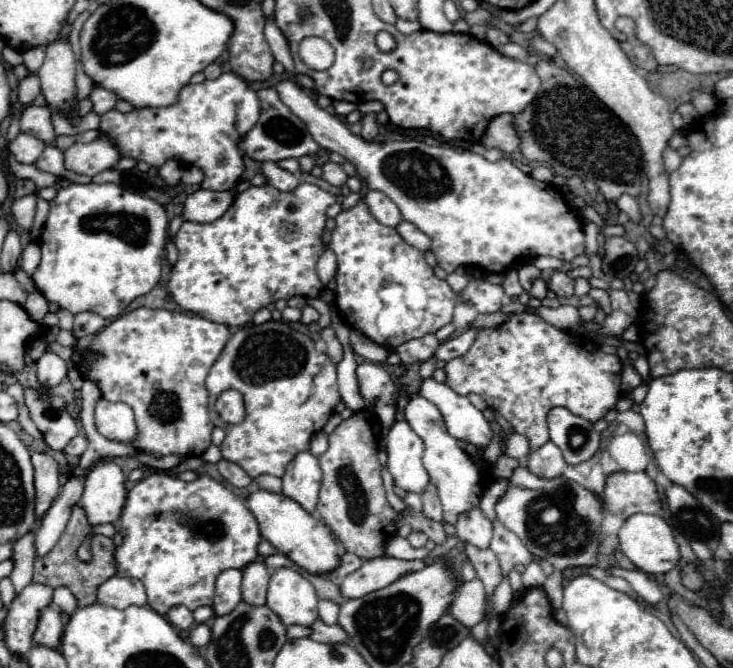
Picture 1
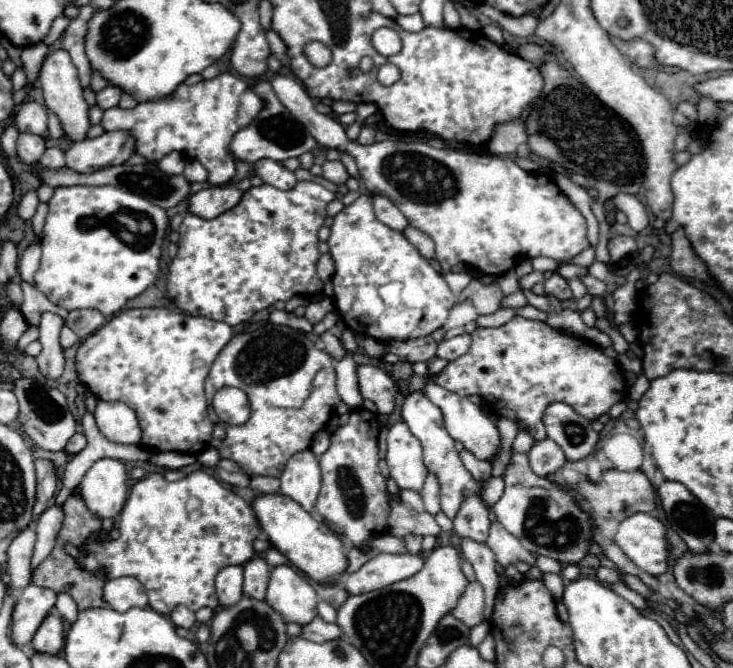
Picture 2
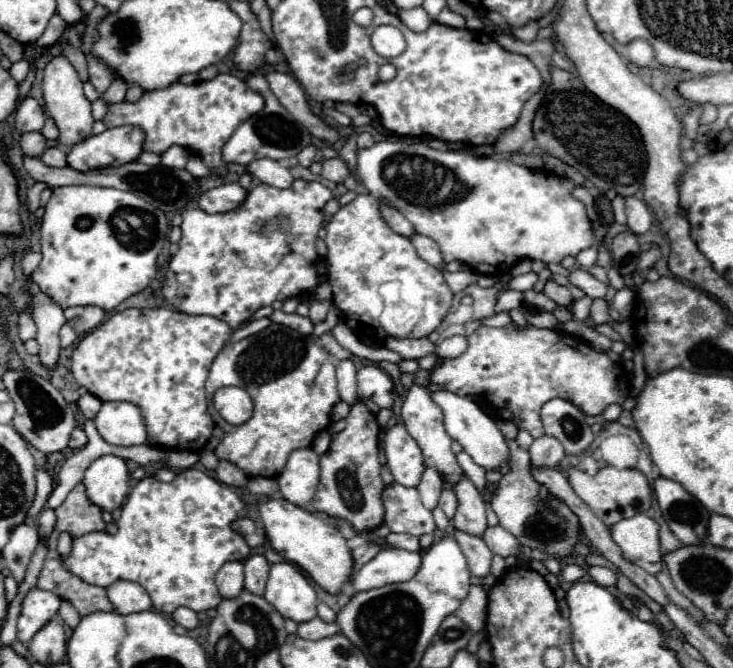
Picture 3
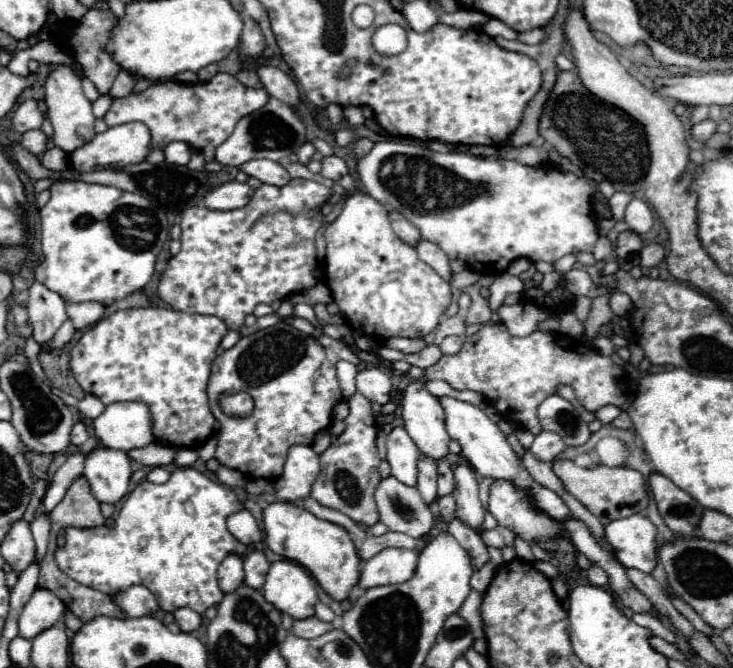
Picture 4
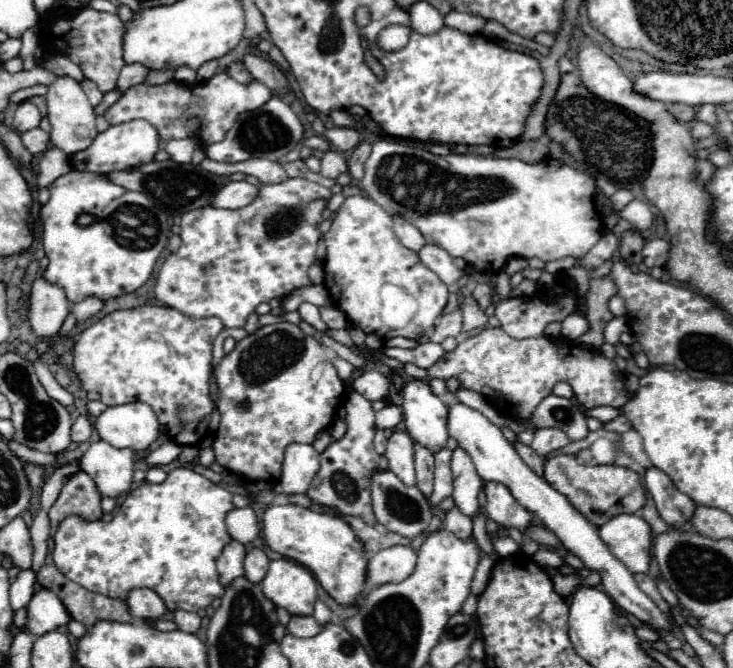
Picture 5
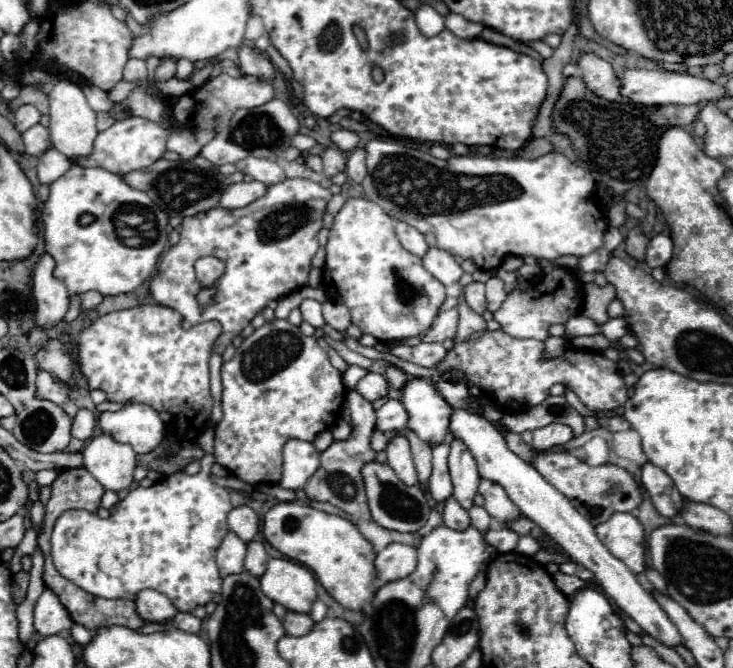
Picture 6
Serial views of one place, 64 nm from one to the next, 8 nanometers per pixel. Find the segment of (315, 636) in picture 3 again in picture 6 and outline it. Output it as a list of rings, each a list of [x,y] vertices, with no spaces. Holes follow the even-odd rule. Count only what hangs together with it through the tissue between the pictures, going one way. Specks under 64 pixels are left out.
[[[286,612],[282,622],[284,622],[288,636],[302,636],[302,634],[310,632],[310,628],[314,624],[308,614],[300,614],[300,612]]]

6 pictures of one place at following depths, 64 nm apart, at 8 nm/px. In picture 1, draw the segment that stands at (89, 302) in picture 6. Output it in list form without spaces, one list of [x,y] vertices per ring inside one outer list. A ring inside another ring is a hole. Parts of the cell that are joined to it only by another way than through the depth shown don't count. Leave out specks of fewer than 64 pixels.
[[[80,312],[74,314],[74,336],[76,338],[84,338],[84,336],[92,336],[96,332],[100,332],[106,326],[106,320],[100,314],[94,312]]]

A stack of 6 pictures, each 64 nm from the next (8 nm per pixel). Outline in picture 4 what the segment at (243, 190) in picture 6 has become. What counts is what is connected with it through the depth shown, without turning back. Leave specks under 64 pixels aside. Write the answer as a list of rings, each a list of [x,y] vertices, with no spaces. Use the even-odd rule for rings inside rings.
[[[226,182],[218,188],[214,188],[204,204],[210,210],[236,210],[236,208],[244,208],[248,204],[248,200],[252,198],[254,188],[250,188],[246,182]]]

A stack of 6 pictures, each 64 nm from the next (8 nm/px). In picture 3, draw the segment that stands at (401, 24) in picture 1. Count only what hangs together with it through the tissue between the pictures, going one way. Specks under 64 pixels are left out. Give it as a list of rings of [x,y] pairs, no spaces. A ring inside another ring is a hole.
[[[422,6],[420,8],[412,8],[412,12],[398,10],[398,16],[414,32],[424,32],[432,24],[432,18],[428,16],[428,12]]]

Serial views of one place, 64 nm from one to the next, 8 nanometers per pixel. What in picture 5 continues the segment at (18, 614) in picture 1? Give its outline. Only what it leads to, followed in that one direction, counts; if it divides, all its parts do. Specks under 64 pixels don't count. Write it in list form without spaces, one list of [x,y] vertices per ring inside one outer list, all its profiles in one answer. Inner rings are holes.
[[[42,588],[38,594],[32,596],[28,602],[28,632],[34,636],[42,636],[46,632],[54,632],[58,628],[68,626],[70,616],[64,604],[60,604],[54,592]]]

